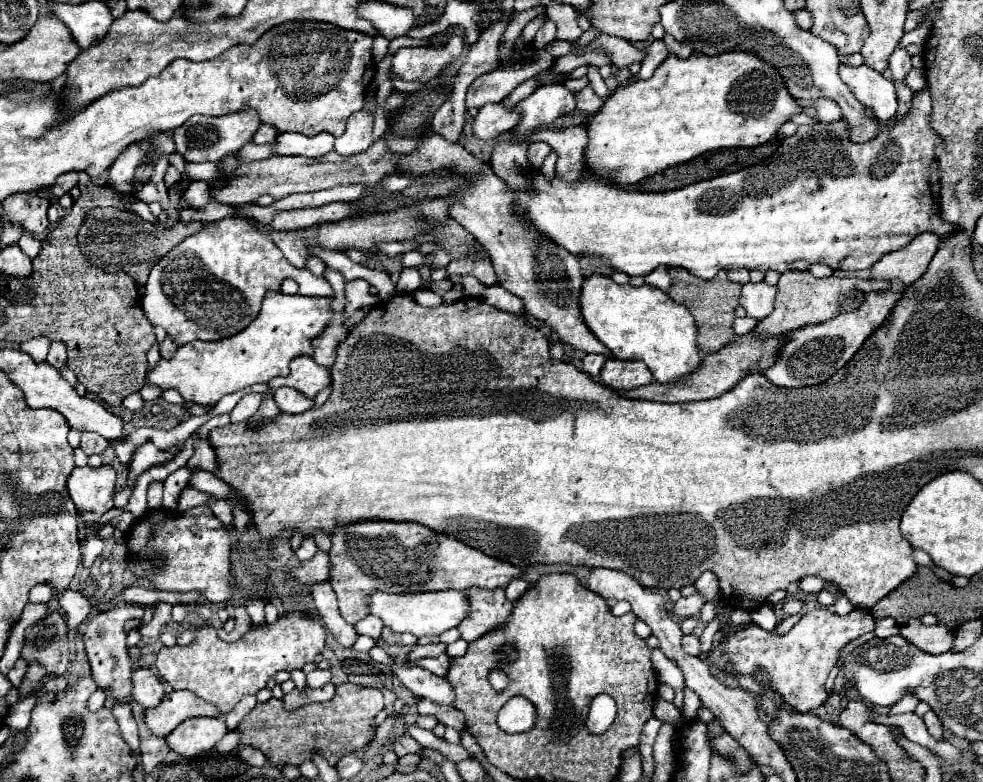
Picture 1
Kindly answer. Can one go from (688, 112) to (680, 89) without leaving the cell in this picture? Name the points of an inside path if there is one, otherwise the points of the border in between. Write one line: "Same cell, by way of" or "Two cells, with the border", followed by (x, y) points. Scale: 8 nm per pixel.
Same cell, by way of (685, 112), (670, 92)

